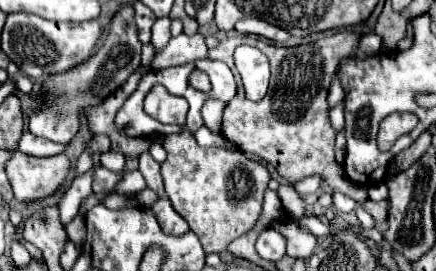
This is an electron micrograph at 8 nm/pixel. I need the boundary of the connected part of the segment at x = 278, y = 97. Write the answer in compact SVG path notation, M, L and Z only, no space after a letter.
M334 32L310 44L300 44L292 48L282 48L274 44L264 44L264 40L256 40L262 52L266 52L272 66L272 80L264 100L257 102L246 100L242 80L236 70L233 54L236 46L248 44L248 36L236 36L222 40L216 48L210 50L210 58L226 62L236 78L238 92L230 104L226 104L224 120L222 120L222 136L232 142L236 148L252 154L266 164L272 164L278 174L288 180L290 186L282 186L278 190L278 198L286 214L294 220L304 216L304 202L294 190L294 184L306 176L322 176L322 180L334 190L342 192L356 202L362 203L368 198L367 188L354 184L344 176L344 168L336 164L334 130L330 126L328 116L328 86L336 74L336 68L342 58L350 56L360 42L360 34L356 32Z

